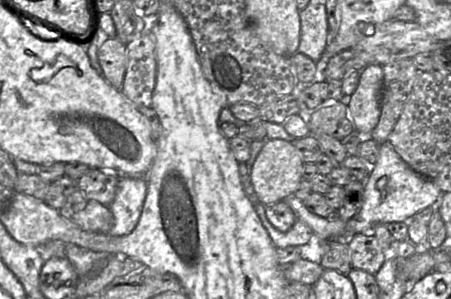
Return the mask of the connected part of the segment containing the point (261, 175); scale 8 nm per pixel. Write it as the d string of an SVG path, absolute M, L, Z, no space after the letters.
M268 139L250 171L259 202L268 206L294 195L302 180L303 164L292 142Z

